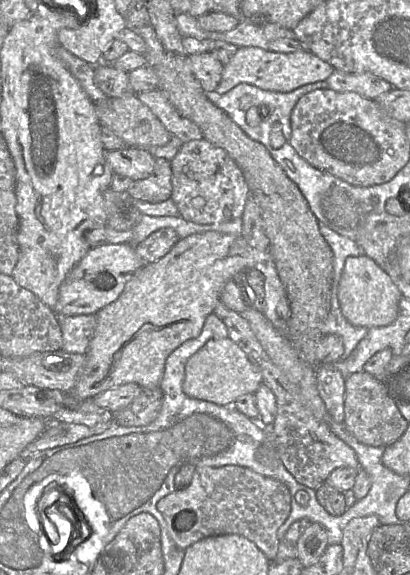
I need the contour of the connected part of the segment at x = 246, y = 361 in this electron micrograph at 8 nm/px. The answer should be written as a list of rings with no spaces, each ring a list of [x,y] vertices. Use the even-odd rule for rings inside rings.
[[[229,337],[209,340],[186,362],[184,393],[194,399],[209,401],[219,406],[232,406],[244,394],[254,394],[263,383],[259,368]]]

